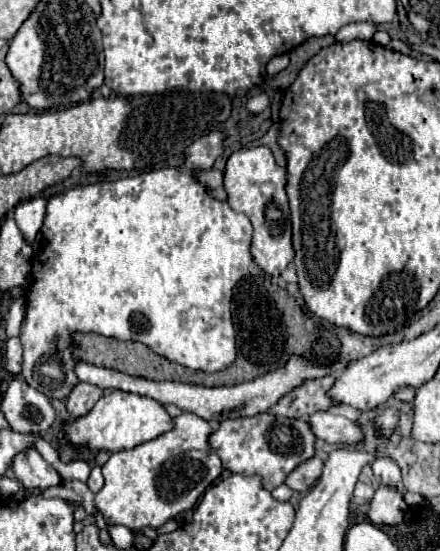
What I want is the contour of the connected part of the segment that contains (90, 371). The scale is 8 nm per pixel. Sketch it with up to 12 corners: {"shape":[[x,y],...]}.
{"shape":[[291,357],[231,387],[149,381],[77,361],[79,381],[173,403],[207,421],[257,415],[303,379],[343,371]]}

